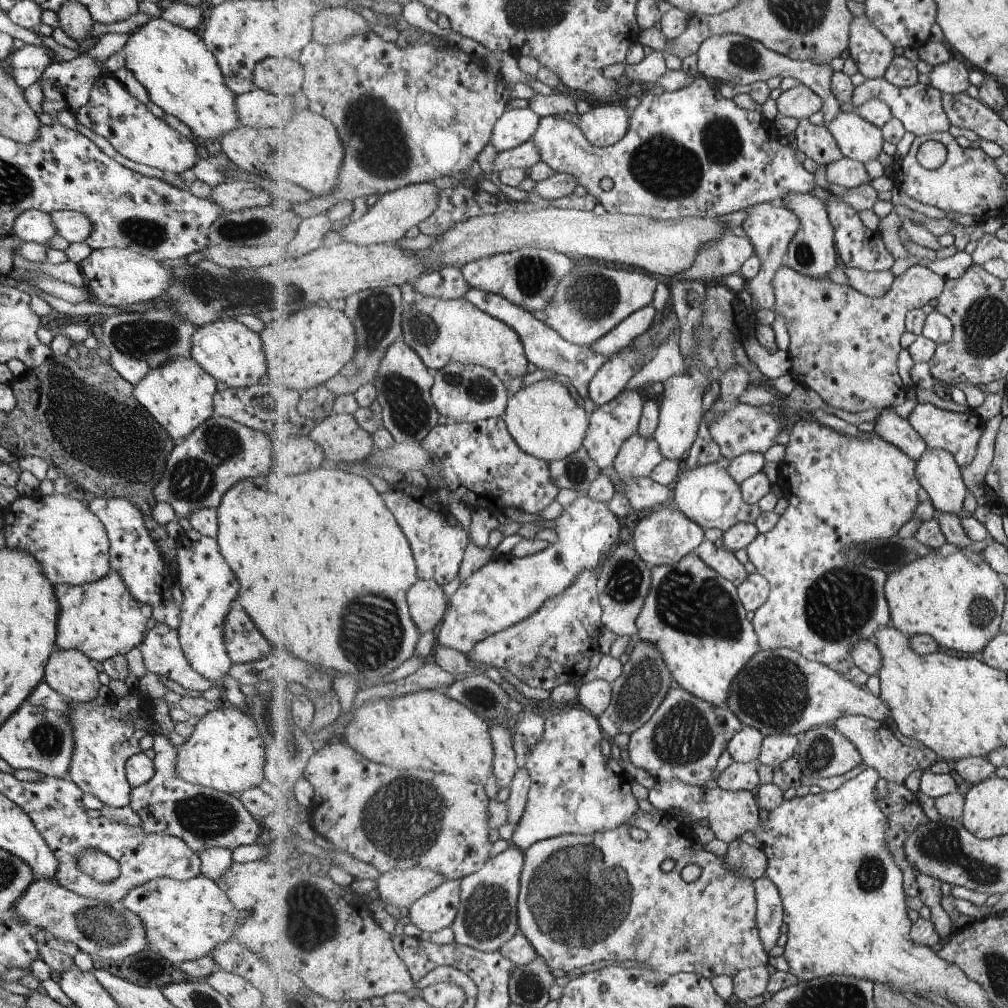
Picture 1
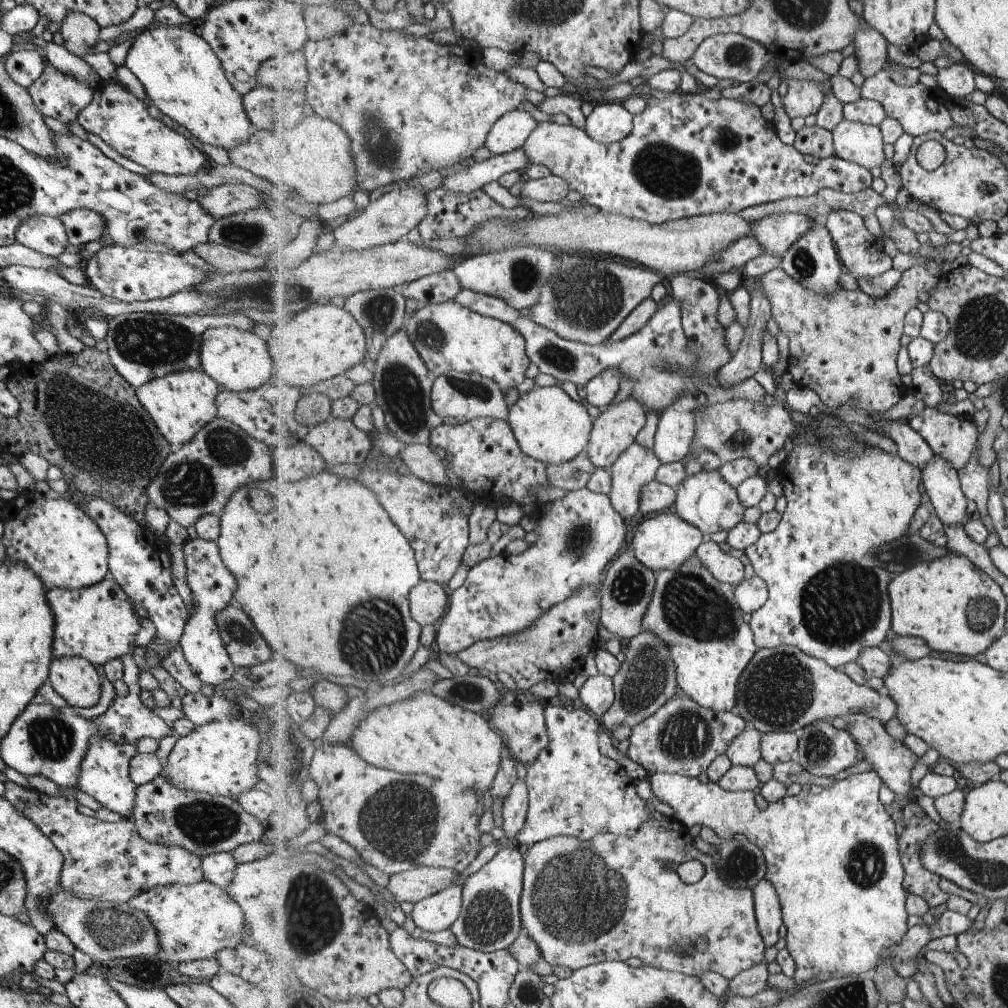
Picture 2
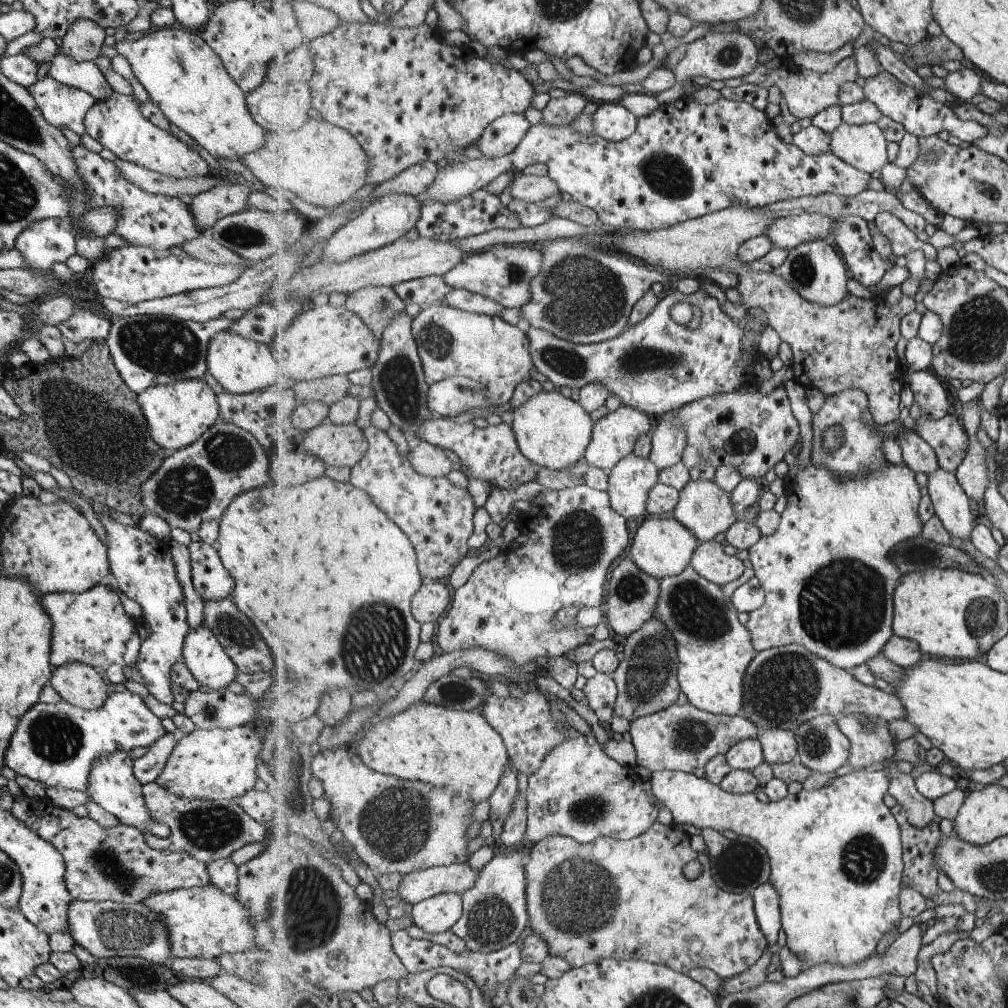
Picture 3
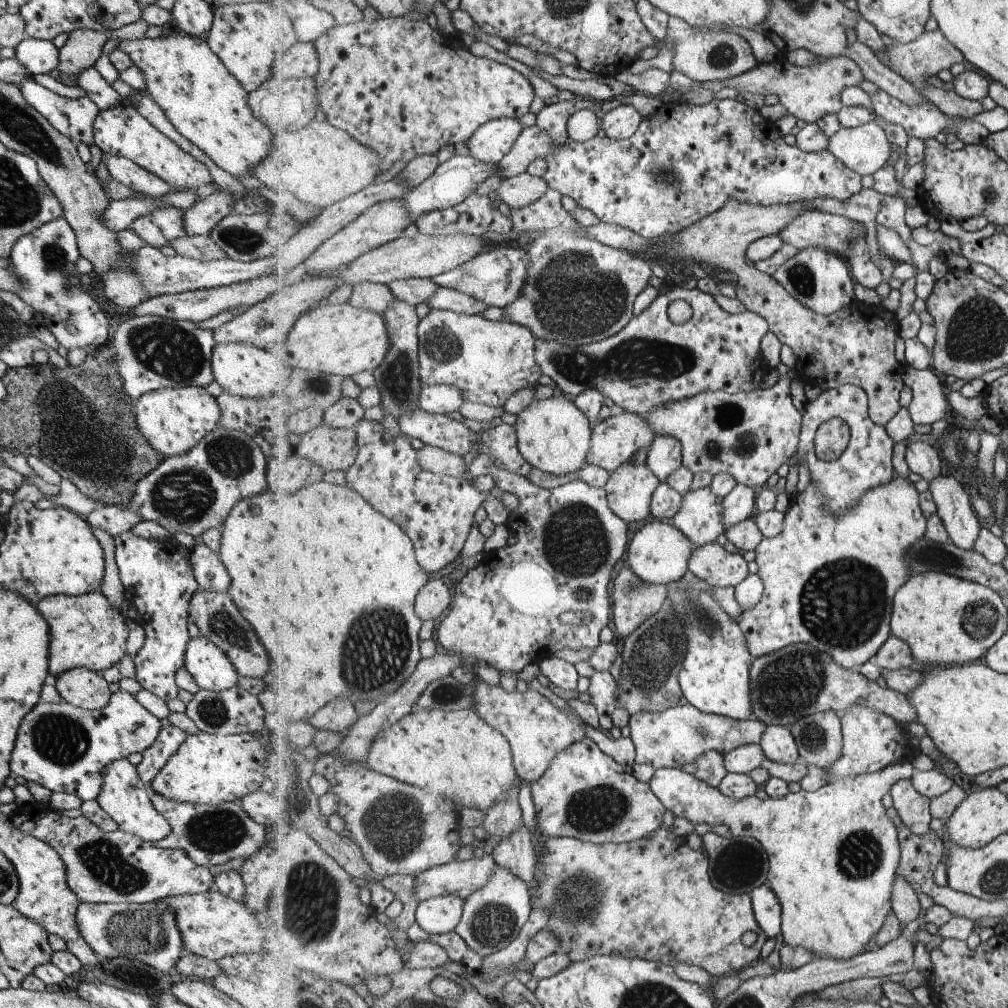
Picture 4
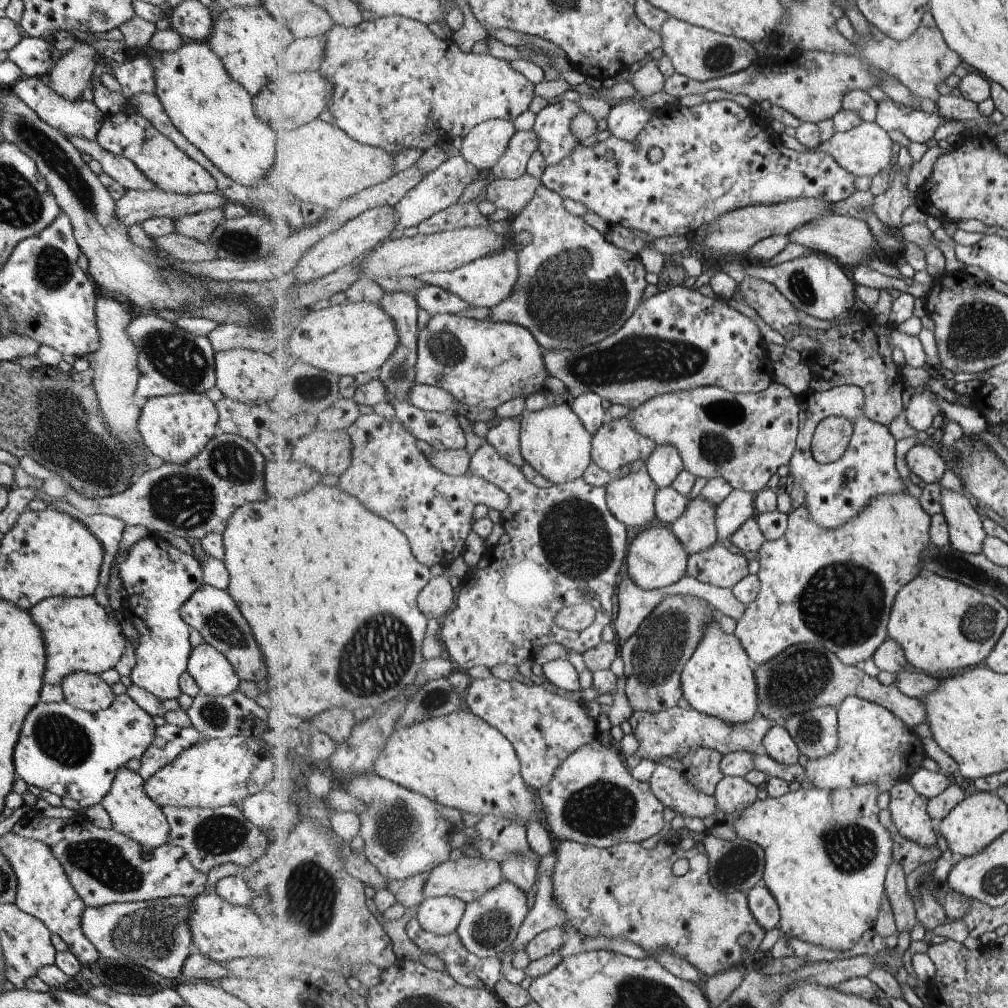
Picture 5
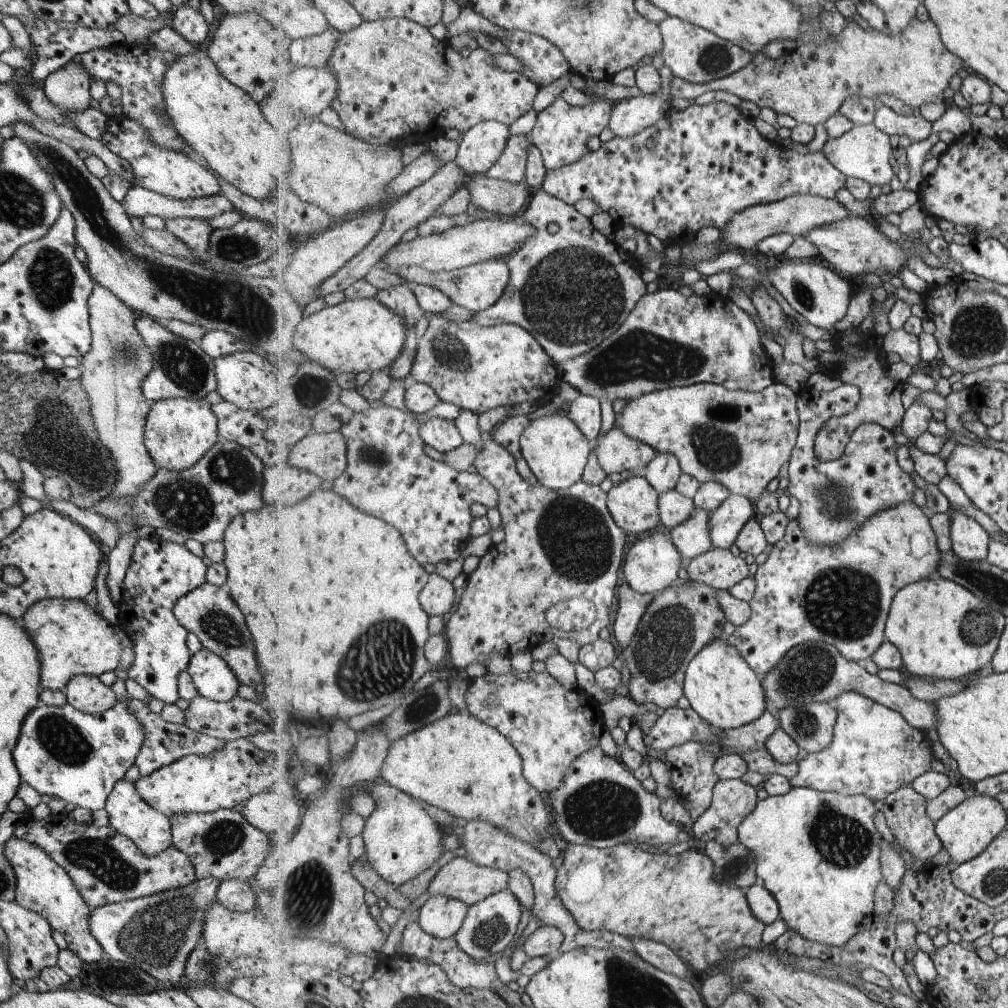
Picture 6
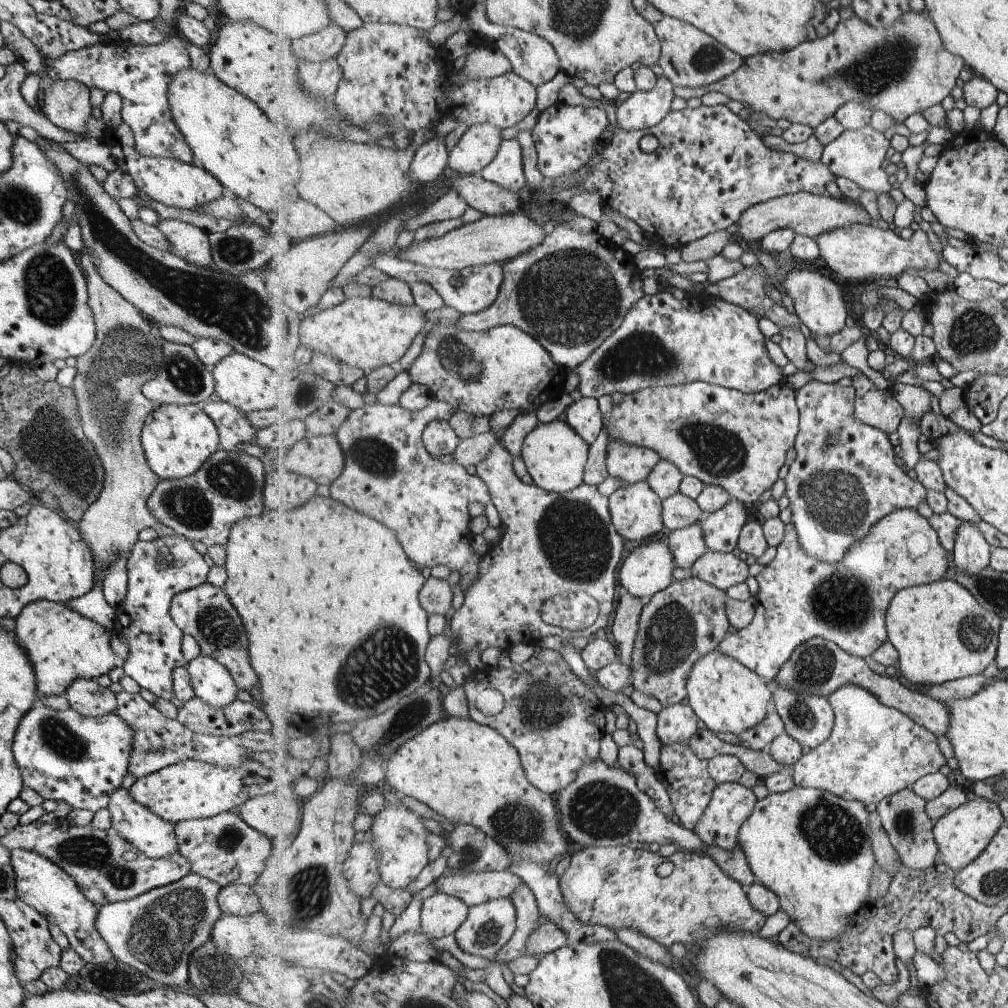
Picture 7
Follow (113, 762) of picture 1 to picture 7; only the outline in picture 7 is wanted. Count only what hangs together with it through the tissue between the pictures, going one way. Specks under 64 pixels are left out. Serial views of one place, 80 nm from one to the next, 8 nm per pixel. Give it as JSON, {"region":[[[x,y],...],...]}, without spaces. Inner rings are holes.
{"region":[[[118,787],[111,796],[109,796],[106,810],[111,814],[110,828],[115,830],[125,842],[137,848],[141,854],[151,860],[165,858],[165,856],[177,851],[177,840],[175,839],[174,829],[169,822],[163,822],[159,816],[150,812],[147,808],[139,806],[133,802],[127,794],[127,790]]]}

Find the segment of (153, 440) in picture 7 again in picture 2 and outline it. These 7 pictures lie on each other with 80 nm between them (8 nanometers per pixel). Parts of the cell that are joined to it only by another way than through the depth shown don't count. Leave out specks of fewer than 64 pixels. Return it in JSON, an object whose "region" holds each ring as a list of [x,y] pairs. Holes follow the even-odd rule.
{"region":[[[200,368],[181,369],[169,374],[147,380],[134,389],[136,399],[146,410],[154,422],[160,436],[172,448],[181,446],[191,440],[192,436],[213,417],[216,416],[214,398],[217,392],[217,383],[211,380]]]}

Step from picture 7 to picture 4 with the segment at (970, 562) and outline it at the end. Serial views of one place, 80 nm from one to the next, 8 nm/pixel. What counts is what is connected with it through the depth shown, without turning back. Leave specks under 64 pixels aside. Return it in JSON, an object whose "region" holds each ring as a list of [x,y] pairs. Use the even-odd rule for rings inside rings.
{"region":[[[957,473],[939,476],[939,478],[930,483],[929,489],[935,498],[938,514],[946,525],[950,540],[958,548],[967,551],[973,550],[982,531],[981,524],[979,524],[979,516],[972,504],[975,495],[969,492]]]}

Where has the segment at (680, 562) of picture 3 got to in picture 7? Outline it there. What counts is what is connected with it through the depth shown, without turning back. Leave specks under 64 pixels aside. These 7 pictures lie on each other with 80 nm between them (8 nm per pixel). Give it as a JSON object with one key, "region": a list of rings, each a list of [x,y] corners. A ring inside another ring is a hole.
{"region":[[[661,540],[645,541],[625,559],[619,572],[620,586],[644,601],[674,584],[674,553]]]}

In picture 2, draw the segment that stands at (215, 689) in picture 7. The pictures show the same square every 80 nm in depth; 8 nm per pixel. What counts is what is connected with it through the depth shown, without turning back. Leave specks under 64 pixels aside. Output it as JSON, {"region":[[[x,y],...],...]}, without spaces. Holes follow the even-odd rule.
{"region":[[[195,537],[182,543],[183,564],[185,564],[185,582],[192,598],[192,608],[183,625],[178,647],[191,670],[202,683],[215,686],[229,678],[235,670],[221,642],[214,616],[228,605],[236,589],[235,577],[227,570],[220,559],[215,541]]]}

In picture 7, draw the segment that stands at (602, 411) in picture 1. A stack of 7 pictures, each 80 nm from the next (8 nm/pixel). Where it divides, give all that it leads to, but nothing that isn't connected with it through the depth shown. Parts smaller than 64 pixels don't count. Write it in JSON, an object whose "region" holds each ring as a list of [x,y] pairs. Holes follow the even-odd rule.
{"region":[[[623,440],[609,441],[607,467],[610,477],[621,478],[627,485],[648,482],[661,460],[655,450],[631,446]]]}

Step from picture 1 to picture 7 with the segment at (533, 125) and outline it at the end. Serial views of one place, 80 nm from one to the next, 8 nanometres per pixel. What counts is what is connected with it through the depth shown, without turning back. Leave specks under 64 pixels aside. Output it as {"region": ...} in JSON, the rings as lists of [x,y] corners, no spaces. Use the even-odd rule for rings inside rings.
{"region":[[[493,124],[469,127],[462,139],[453,147],[448,166],[457,173],[478,175],[491,164],[502,148],[503,132]]]}

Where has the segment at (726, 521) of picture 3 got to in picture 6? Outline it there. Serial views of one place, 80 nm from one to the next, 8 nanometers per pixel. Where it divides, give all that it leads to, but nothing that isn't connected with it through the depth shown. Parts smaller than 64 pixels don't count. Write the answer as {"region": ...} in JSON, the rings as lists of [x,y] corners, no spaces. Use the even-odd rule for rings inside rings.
{"region":[[[697,507],[687,522],[670,532],[670,537],[687,563],[714,549],[711,542],[710,516],[710,512]]]}

